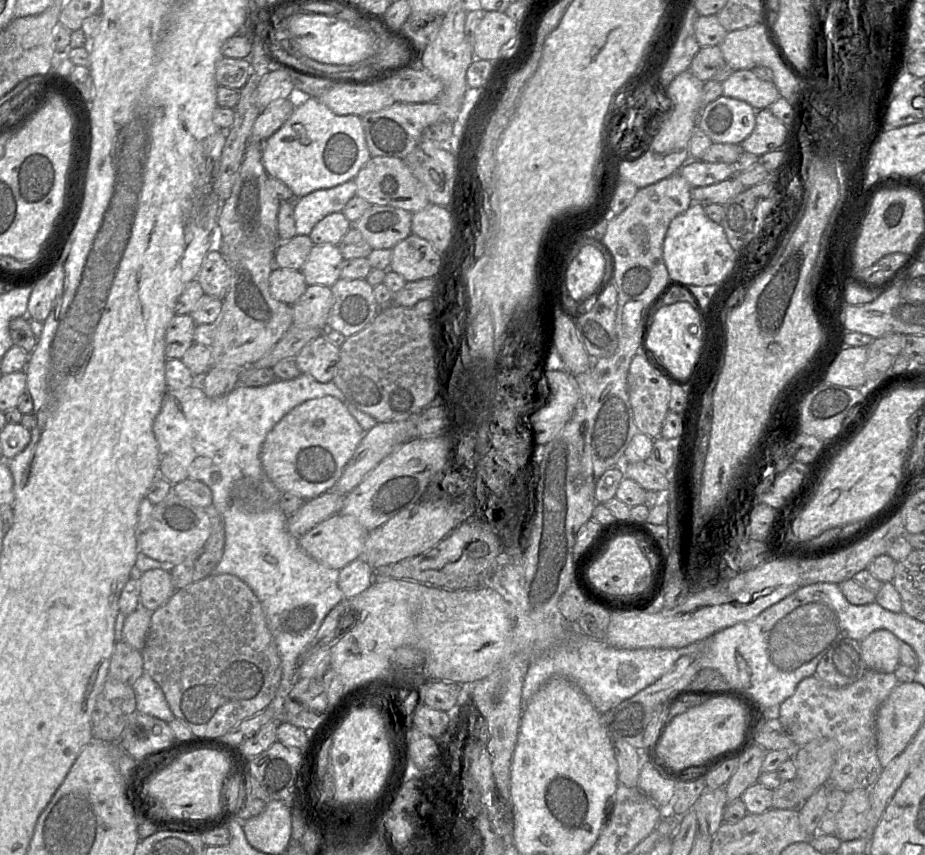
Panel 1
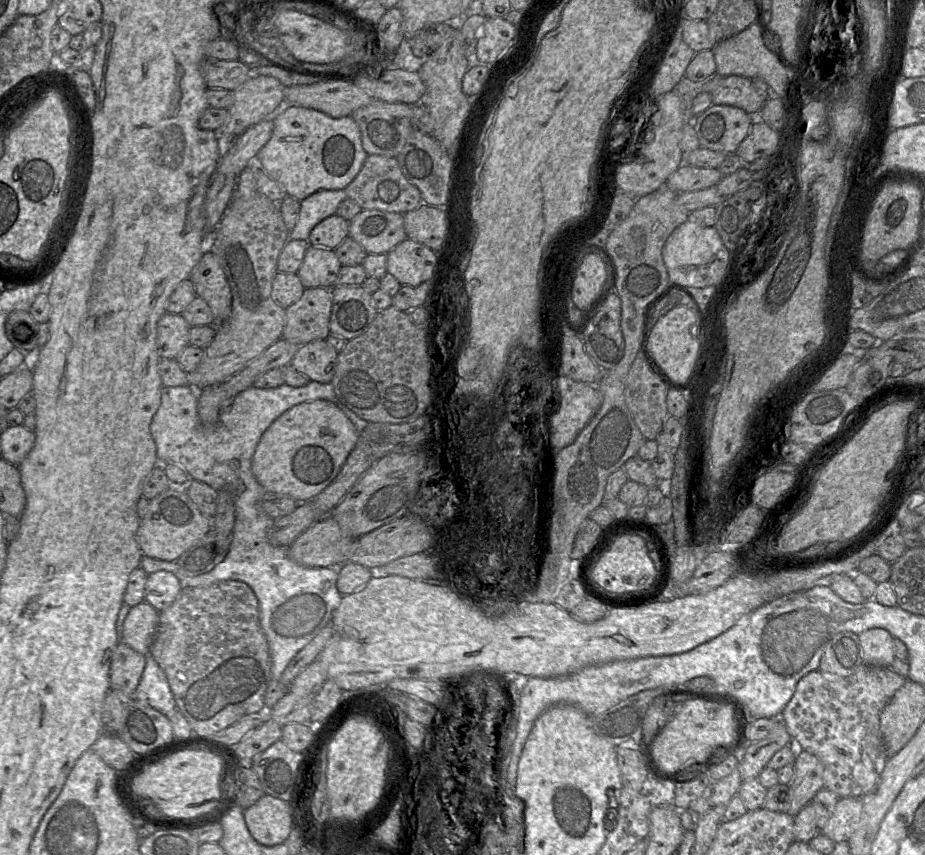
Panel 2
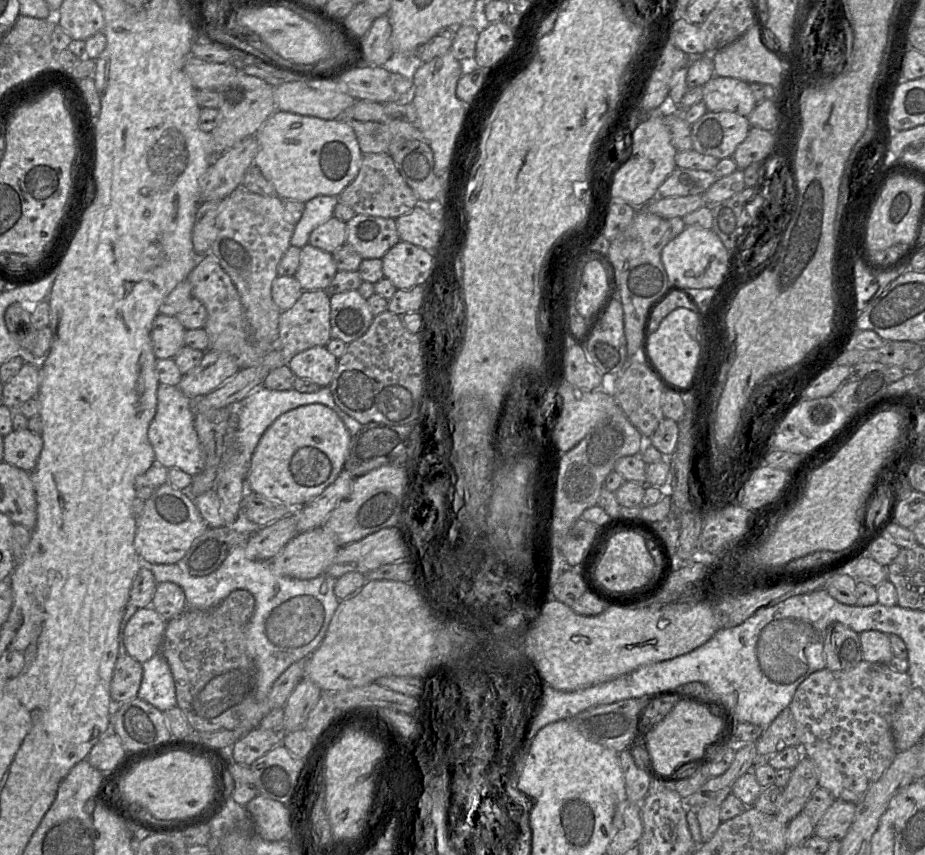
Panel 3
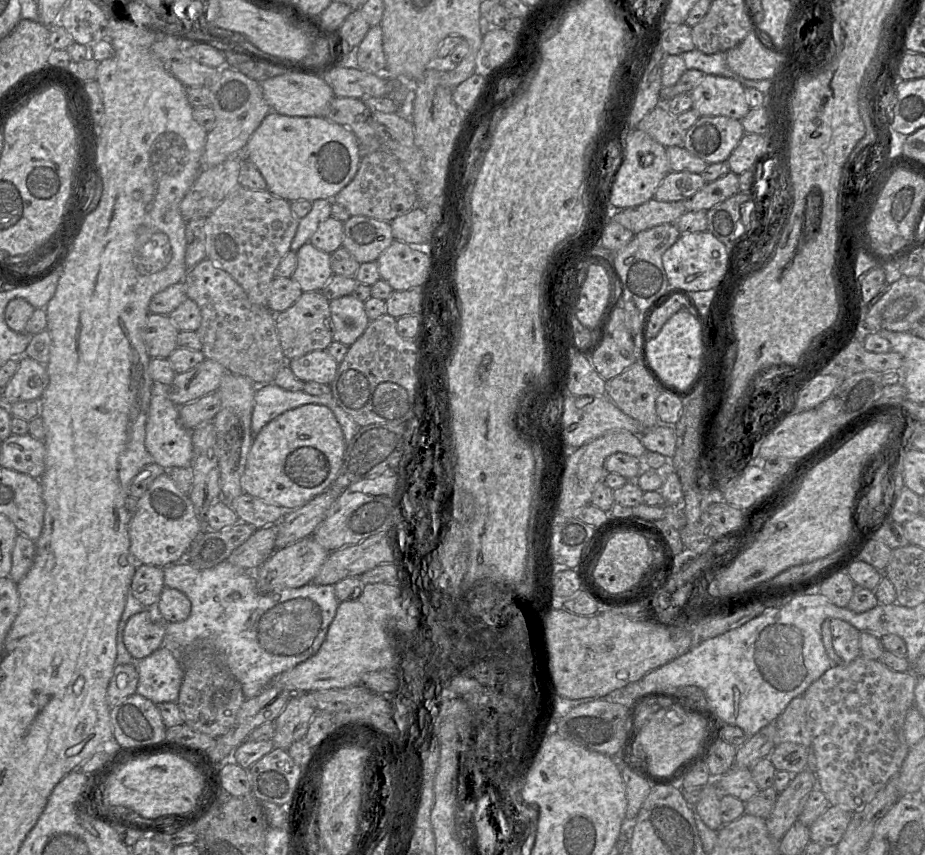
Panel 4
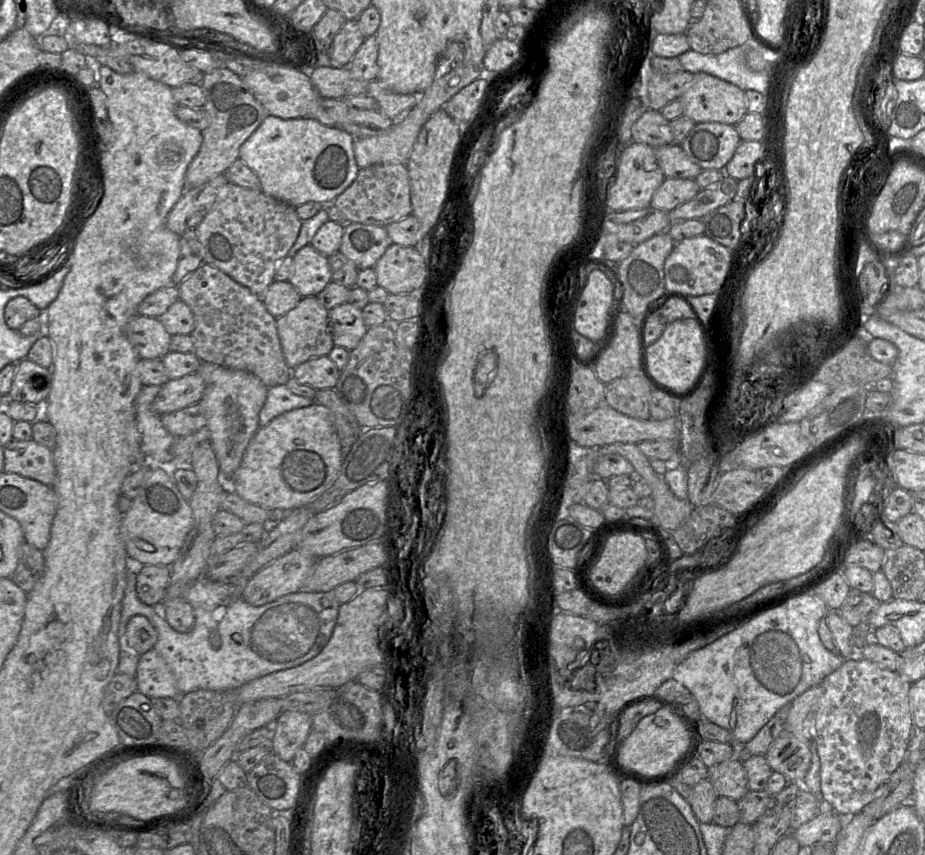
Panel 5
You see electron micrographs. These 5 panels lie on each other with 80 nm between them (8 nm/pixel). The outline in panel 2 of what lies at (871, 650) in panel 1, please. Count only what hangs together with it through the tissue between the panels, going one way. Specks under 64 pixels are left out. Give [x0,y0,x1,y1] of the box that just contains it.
[858,628,895,667]

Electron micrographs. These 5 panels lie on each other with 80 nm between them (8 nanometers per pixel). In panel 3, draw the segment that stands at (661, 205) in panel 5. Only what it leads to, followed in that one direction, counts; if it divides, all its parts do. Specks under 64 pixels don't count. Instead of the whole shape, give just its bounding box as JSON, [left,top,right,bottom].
[657,167,717,197]

